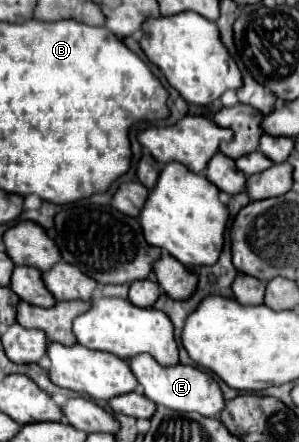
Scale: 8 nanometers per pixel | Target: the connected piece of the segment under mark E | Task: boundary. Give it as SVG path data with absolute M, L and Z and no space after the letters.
M150 354L132 356L126 362L140 384L142 394L148 400L152 400L154 404L162 404L166 408L180 410L180 412L198 412L202 416L214 416L214 418L220 416L220 412L224 408L224 398L222 398L218 382L210 374L206 374L194 366L184 366L184 364L160 366Z

